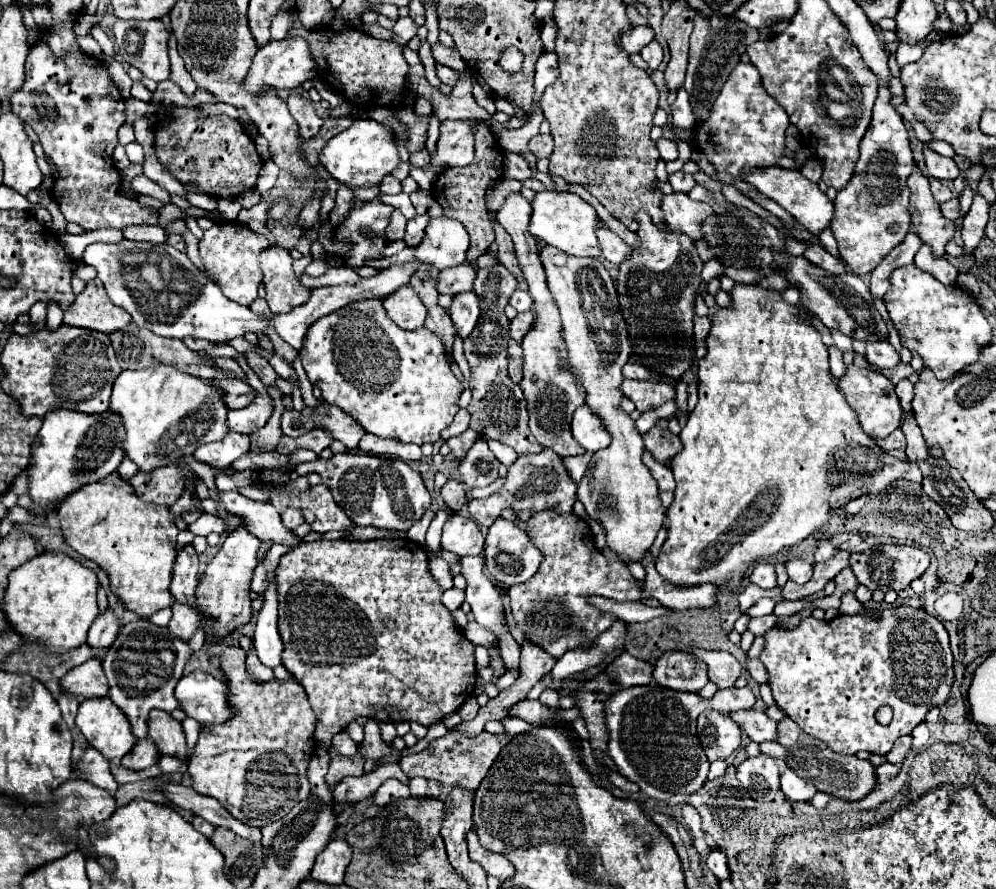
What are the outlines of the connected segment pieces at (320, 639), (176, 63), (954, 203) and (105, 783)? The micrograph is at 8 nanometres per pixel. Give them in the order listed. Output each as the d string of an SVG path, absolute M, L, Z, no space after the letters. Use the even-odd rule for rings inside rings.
M320 539L314 543L302 543L294 551L286 553L280 559L280 565L276 569L276 579L278 579L278 595L280 595L280 619L278 619L278 629L280 637L284 641L284 657L282 665L302 683L310 707L314 709L318 717L314 741L318 743L320 749L328 749L330 741L336 733L340 733L348 723L358 719L360 715L366 715L374 721L416 721L424 727L430 727L450 713L458 711L462 703L472 695L474 685L476 685L476 663L474 663L474 643L470 643L462 631L452 619L452 613L444 609L440 597L442 589L440 585L432 579L428 571L428 555L422 545L412 543L408 539L376 539L376 541L350 541L350 539L340 539L340 541L330 541L330 539Z
M164 19L164 23L166 23L168 35L170 35L170 39L168 39L168 51L170 51L170 61L172 61L172 75L170 75L170 79L172 79L174 83L178 83L180 89L182 89L186 95L194 95L194 93L196 93L196 83L192 81L190 73L188 73L186 67L184 67L182 57L178 55L178 49L176 49L176 37L172 35L172 29L170 29L170 25L168 25L166 19Z
M952 197L948 203L942 203L942 205L940 205L940 211L942 211L942 215L944 215L946 219L956 221L956 219L958 219L958 199Z
M88 747L84 753L82 753L82 759L78 763L78 767L74 767L72 771L72 777L80 777L80 779L86 779L102 789L106 789L108 793L116 793L118 789L118 783L114 781L112 773L110 773L110 765L108 765L108 759L104 759L94 747Z

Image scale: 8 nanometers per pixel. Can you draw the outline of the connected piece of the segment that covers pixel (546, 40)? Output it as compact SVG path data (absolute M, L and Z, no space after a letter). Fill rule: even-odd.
M548 21L544 27L542 27L542 43L544 43L544 49L546 51L554 51L554 41L556 41L556 23L554 21Z

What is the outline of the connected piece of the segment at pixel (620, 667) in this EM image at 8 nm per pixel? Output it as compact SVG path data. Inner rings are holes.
M622 653L612 665L606 667L604 673L610 673L612 677L616 677L618 689L634 687L634 685L650 685L654 665L632 657L630 653Z

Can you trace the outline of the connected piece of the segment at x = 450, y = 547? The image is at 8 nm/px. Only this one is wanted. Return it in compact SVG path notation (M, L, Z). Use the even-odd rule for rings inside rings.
M452 513L442 529L442 549L456 553L458 557L480 555L484 551L484 535L480 527L460 513Z

